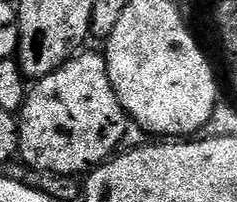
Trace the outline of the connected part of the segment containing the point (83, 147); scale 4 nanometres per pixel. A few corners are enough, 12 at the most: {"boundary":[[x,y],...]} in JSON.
{"boundary":[[106,58],[38,80],[17,115],[30,170],[79,177],[120,150],[129,116]]}

